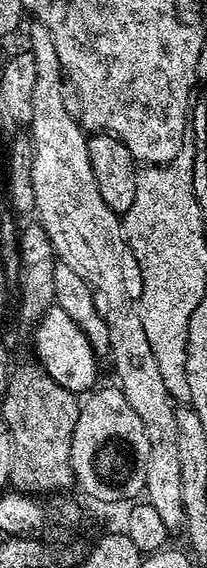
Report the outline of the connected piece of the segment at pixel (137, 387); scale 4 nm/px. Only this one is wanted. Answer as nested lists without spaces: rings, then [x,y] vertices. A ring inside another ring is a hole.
[[[33,22],[27,48],[35,58],[35,86],[31,90],[35,95],[31,97],[31,118],[27,121],[30,127],[27,135],[33,141],[31,180],[35,190],[35,216],[60,263],[71,266],[93,289],[95,310],[99,310],[99,318],[103,318],[107,326],[107,356],[113,359],[116,383],[127,402],[131,402],[135,414],[139,414],[151,446],[147,454],[144,495],[147,503],[155,506],[155,511],[161,515],[163,526],[177,530],[185,523],[177,408],[167,386],[163,386],[155,354],[151,354],[151,345],[147,343],[147,333],[139,318],[137,305],[143,286],[139,262],[135,262],[135,254],[125,240],[122,217],[103,202],[99,186],[95,186],[95,174],[91,174],[91,158],[87,154],[87,133],[78,117],[67,114],[63,107],[63,69],[59,54],[55,54],[51,30],[40,22]]]

